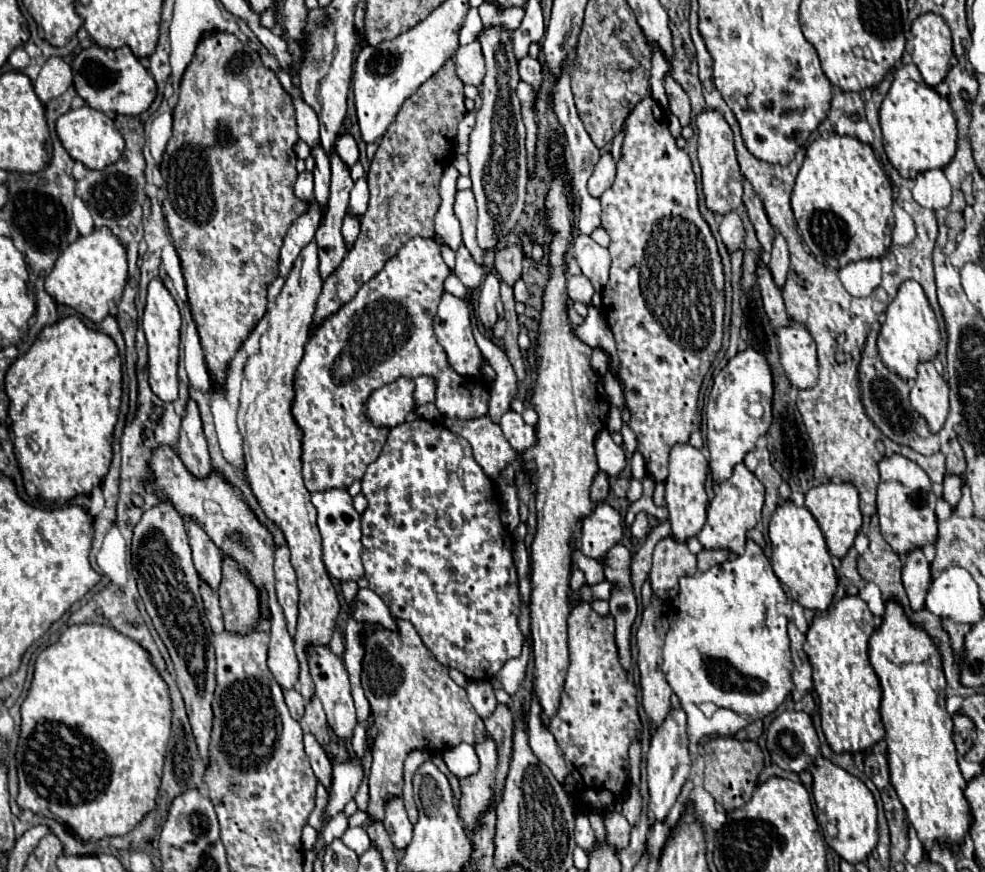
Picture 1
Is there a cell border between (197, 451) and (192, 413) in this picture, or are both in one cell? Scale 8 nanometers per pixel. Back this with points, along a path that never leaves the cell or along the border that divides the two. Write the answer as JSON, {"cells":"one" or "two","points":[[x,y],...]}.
{"cells":"one","points":[[194,441]]}

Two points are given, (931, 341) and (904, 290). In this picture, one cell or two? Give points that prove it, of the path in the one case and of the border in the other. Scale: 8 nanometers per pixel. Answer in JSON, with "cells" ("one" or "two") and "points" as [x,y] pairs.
{"cells":"one","points":[[931,337],[914,321]]}

